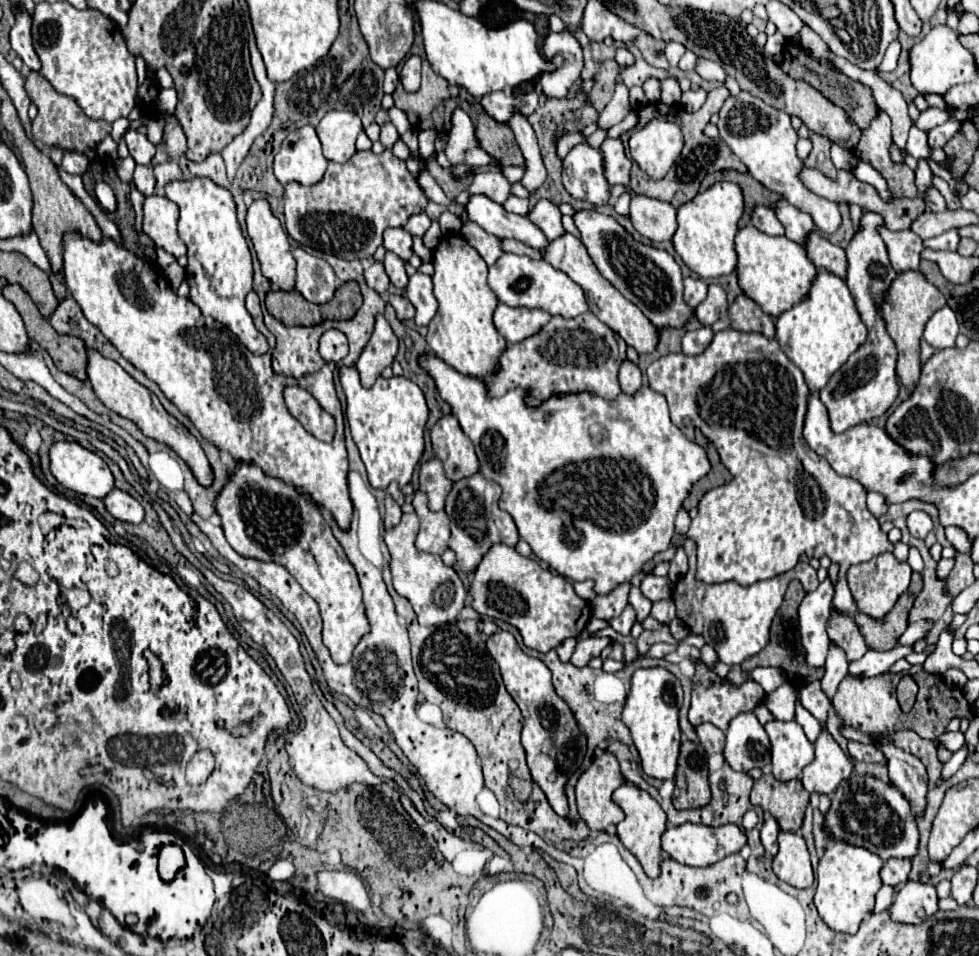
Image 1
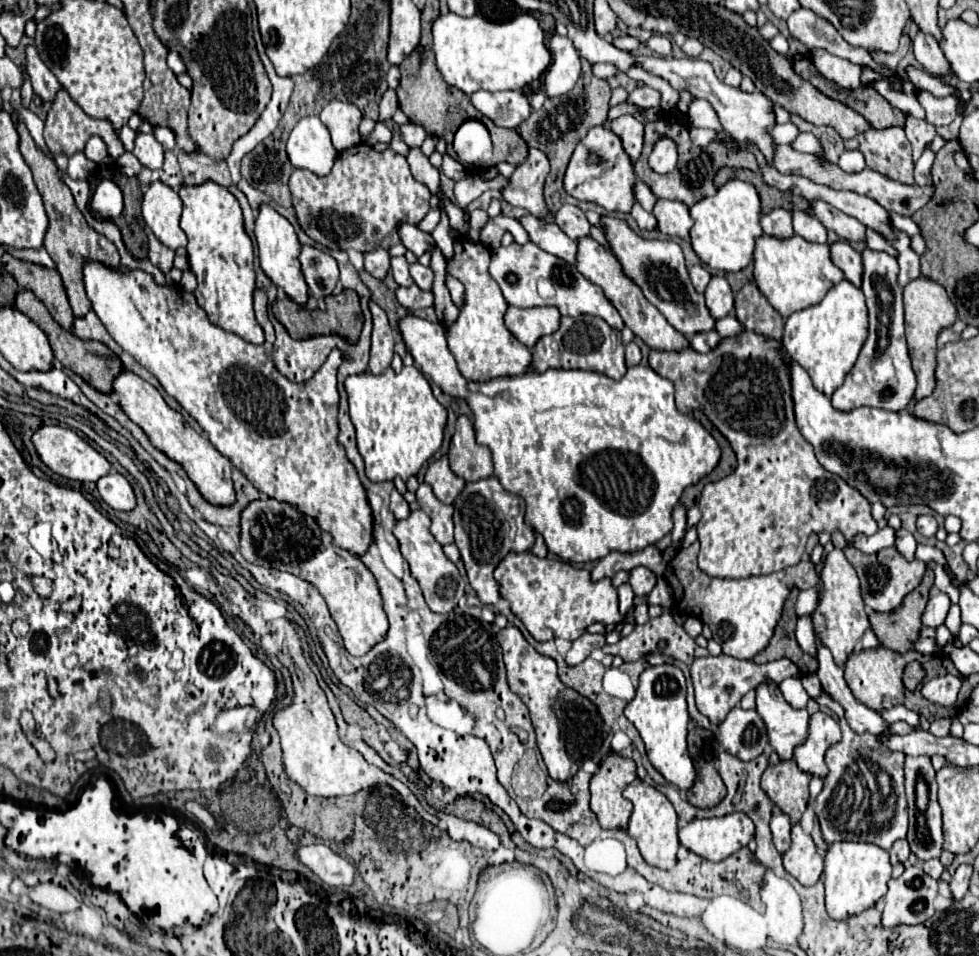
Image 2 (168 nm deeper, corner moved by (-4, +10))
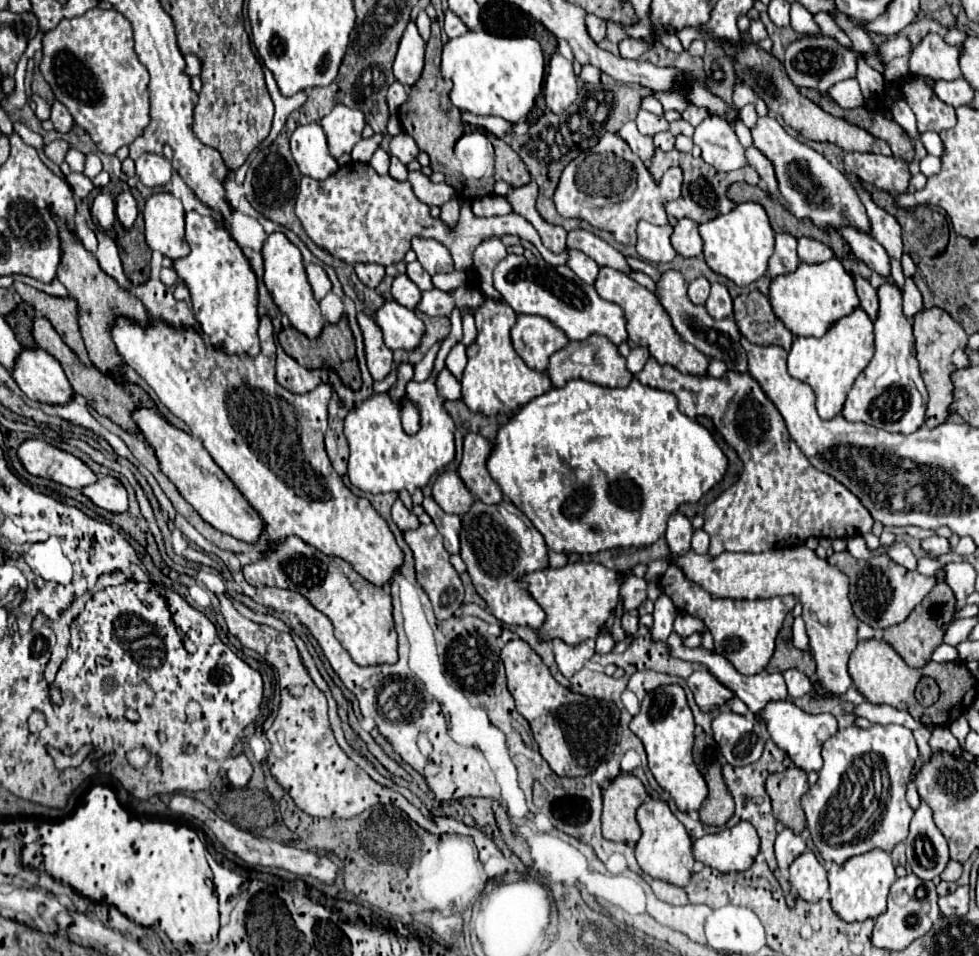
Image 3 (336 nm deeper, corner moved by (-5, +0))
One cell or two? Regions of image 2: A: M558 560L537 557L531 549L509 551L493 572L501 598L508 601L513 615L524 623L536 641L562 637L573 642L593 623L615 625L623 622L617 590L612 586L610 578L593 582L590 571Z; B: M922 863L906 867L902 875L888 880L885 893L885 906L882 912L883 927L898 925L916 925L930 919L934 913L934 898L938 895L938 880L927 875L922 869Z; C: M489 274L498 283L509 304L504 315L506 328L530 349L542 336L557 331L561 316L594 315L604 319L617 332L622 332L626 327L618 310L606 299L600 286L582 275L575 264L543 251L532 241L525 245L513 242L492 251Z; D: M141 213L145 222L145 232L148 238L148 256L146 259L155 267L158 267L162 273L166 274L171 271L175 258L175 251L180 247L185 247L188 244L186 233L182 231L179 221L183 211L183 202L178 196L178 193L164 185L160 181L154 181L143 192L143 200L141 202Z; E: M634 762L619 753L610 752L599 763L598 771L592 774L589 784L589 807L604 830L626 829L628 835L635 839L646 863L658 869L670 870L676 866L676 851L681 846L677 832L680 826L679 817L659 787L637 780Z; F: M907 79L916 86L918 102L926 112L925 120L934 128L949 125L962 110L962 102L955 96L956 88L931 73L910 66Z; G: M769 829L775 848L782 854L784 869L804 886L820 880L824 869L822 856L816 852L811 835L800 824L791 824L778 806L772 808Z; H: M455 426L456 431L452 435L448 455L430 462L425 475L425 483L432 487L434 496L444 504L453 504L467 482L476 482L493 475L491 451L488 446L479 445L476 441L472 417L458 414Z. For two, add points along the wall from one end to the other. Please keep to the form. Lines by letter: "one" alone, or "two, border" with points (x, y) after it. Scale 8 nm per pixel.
A: one
B: one
C: two, border (509, 305), (521, 307), (553, 305), (561, 315)
D: two, border (146, 227), (159, 239), (173, 250)
E: two, border (637, 781), (633, 781), (622, 793), (632, 805), (626, 828)
F: two, border (918, 91), (925, 90), (938, 97), (950, 94), (954, 96)
G: two, border (791, 824), (790, 843), (782, 854)
H: two, border (447, 456), (449, 467), (467, 481)

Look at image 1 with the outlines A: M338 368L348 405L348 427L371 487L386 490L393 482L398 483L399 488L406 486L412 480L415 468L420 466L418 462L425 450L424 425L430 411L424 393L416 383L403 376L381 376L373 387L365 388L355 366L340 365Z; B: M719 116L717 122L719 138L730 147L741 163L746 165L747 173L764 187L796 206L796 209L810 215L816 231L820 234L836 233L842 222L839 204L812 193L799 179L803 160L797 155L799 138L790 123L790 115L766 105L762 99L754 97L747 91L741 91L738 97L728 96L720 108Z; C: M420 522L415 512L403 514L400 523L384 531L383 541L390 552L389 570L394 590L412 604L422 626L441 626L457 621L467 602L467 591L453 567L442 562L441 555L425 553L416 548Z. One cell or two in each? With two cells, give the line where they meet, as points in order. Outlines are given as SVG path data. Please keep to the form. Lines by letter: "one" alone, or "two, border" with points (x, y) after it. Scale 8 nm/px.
A: one
B: one
C: one

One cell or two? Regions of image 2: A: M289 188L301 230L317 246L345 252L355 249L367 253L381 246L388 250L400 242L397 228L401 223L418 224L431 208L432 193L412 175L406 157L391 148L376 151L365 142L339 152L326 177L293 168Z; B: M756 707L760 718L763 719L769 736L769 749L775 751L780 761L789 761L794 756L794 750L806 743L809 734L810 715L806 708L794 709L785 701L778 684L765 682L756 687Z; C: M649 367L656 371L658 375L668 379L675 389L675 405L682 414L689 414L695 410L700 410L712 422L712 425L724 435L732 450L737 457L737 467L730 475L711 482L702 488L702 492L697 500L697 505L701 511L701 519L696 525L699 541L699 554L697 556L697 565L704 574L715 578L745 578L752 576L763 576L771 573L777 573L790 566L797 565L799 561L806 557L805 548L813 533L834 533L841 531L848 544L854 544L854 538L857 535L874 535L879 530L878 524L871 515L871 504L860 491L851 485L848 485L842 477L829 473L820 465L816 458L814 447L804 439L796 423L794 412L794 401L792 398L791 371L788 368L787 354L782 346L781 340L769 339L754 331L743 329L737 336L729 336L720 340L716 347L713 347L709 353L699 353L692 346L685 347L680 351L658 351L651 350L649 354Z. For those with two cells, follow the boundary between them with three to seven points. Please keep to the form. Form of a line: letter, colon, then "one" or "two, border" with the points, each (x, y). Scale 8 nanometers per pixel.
A: one
B: one
C: one

